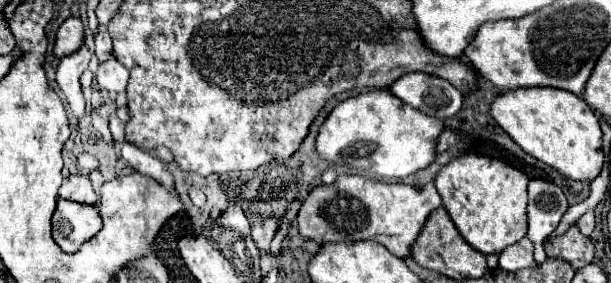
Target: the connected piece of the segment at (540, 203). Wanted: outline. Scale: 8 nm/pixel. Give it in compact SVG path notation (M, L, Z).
M532 179L528 185L528 239L534 243L534 257L543 263L544 239L558 227L564 211L568 209L566 195L558 185L544 179Z

